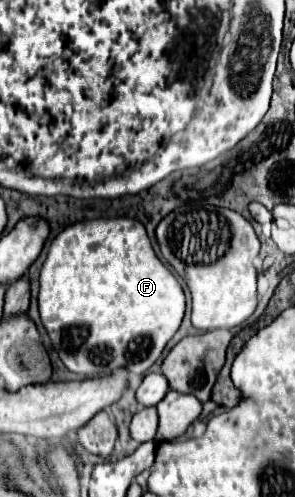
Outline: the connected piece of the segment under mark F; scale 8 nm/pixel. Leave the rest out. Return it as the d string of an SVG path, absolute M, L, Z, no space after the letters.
M99 218L65 228L53 240L39 280L41 322L61 362L81 376L105 376L123 366L131 374L145 374L185 314L181 284L155 256L143 224L131 218Z

